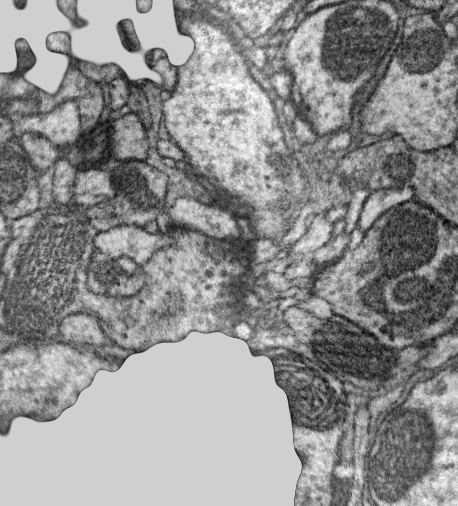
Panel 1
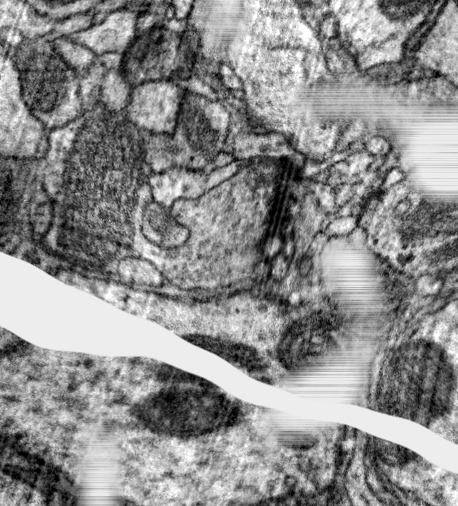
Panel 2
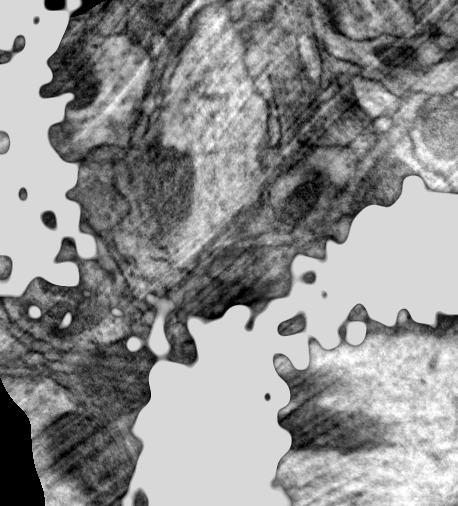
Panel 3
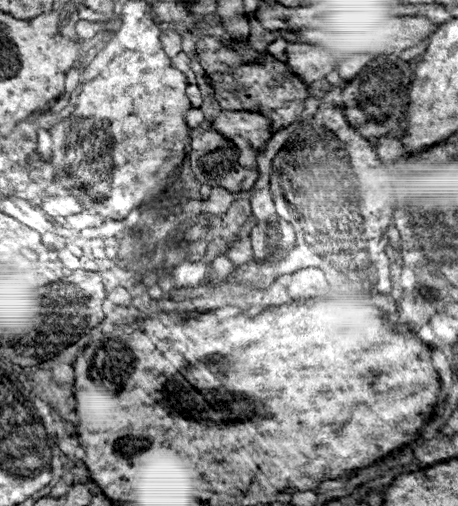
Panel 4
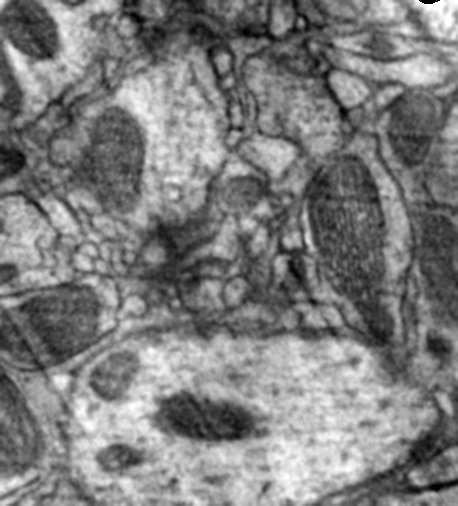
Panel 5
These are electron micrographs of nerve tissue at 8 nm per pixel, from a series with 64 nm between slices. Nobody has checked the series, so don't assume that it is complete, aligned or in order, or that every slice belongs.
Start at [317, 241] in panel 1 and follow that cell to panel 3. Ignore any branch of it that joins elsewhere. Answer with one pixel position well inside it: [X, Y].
[151, 268]

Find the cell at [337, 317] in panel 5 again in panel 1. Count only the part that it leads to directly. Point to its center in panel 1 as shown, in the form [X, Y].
[84, 328]

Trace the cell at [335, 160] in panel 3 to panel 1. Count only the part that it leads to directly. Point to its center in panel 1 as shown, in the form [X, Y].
[89, 188]

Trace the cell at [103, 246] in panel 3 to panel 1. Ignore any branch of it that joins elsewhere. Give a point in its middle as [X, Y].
[379, 202]

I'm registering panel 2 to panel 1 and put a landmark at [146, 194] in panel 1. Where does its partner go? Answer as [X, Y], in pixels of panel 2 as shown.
[204, 127]

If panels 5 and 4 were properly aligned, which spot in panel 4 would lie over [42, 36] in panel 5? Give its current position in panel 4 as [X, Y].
[1, 57]

